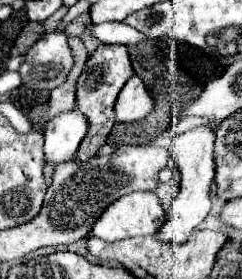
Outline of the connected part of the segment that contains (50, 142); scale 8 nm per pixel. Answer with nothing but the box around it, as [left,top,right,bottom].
[44,110,88,164]

